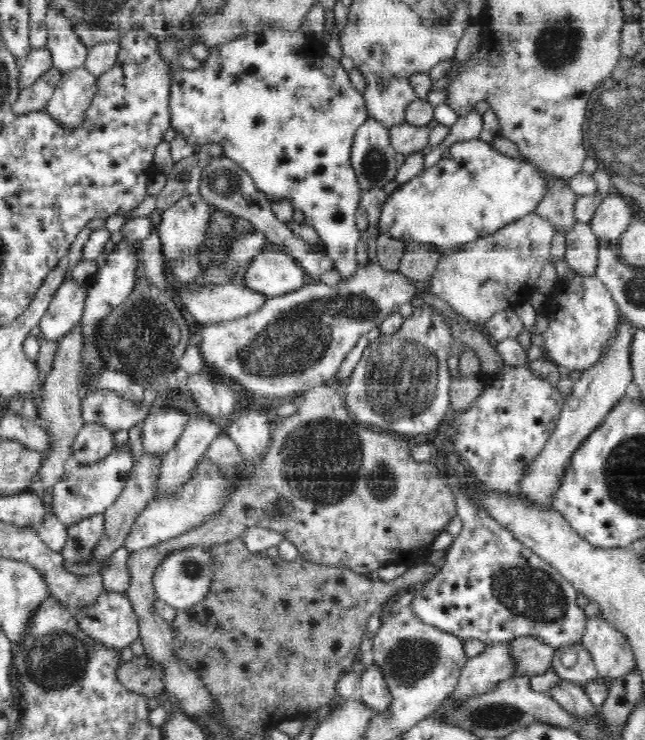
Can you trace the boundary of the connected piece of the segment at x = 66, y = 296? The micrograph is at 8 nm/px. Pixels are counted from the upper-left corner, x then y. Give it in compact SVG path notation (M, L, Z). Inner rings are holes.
M70 278L70 280L63 281L60 287L56 289L48 310L41 316L38 324L40 332L44 334L46 339L57 341L78 324L83 313L85 298L87 297L87 286L88 283L78 282L78 280Z

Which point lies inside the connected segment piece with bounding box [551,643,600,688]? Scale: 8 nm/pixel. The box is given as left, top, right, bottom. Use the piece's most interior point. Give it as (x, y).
(584, 671)

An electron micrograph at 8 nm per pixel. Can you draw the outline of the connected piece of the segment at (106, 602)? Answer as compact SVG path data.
M104 589L99 598L91 605L76 611L76 617L79 618L80 629L84 635L88 635L94 641L101 643L106 648L122 649L132 645L137 638L140 638L140 626L138 617L133 612L132 603L128 595L124 592L106 591Z

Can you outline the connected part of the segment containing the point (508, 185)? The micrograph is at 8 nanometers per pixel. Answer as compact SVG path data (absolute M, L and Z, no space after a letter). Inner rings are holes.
M480 139L456 142L448 148L437 166L425 170L406 184L400 185L382 206L379 233L404 242L426 243L440 256L452 254L460 247L483 236L494 235L500 228L528 214L535 213L544 199L546 181L541 171L527 160L519 160L496 151L490 143Z

